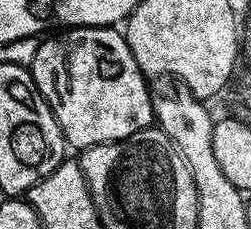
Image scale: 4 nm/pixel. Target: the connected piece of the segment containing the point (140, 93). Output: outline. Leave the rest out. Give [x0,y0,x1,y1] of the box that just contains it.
[31,25,154,151]

